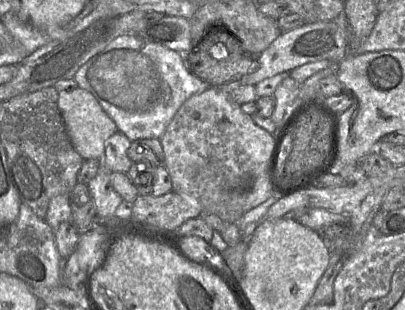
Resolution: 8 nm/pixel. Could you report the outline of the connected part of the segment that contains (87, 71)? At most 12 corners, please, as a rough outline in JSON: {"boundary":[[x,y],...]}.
{"boundary":[[125,34],[75,73],[133,142],[210,86],[185,53]]}

